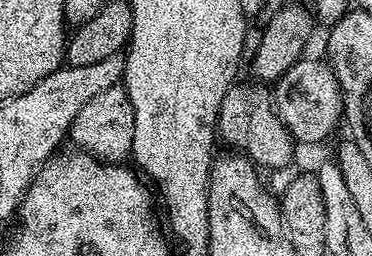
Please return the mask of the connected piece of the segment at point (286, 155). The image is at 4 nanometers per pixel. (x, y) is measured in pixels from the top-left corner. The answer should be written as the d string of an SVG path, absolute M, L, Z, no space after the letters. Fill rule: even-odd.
M235 84L228 88L228 92L224 96L224 100L220 104L220 112L218 113L218 129L217 137L227 142L229 149L234 152L241 152L254 163L255 167L263 168L267 171L279 170L285 166L291 165L295 161L294 149L296 143L290 137L290 133L286 130L286 126L280 119L278 113L274 111L274 100L271 91L265 85L253 84L254 86L241 86Z

